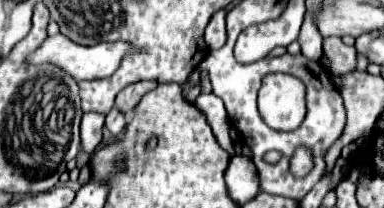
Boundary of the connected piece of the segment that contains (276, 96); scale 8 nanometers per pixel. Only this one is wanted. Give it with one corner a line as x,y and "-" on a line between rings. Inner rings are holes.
267,75
259,91
259,113
273,129
297,129
305,119
305,85
293,75

